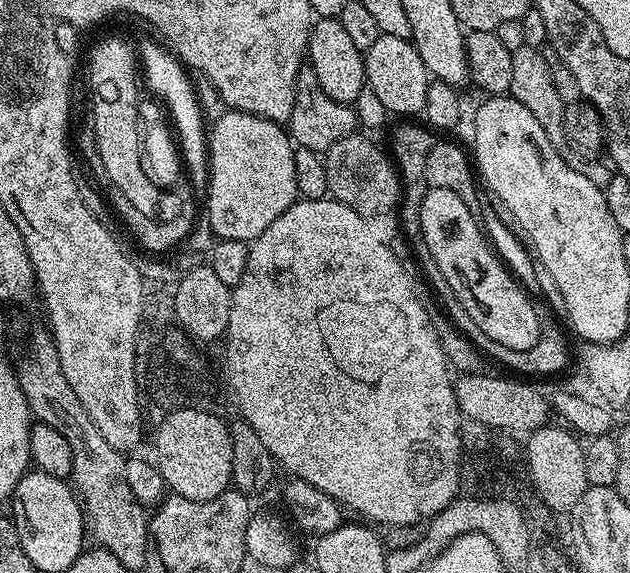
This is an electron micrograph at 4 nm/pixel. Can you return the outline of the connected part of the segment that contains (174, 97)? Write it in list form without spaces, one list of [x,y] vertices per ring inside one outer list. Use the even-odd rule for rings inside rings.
[[[149,39],[139,46],[139,61],[143,68],[143,77],[147,86],[166,103],[175,125],[177,141],[182,153],[182,160],[192,185],[204,192],[209,184],[209,145],[202,110],[195,94],[192,78],[177,57],[164,45]],[[204,128],[204,129],[203,129]]]

